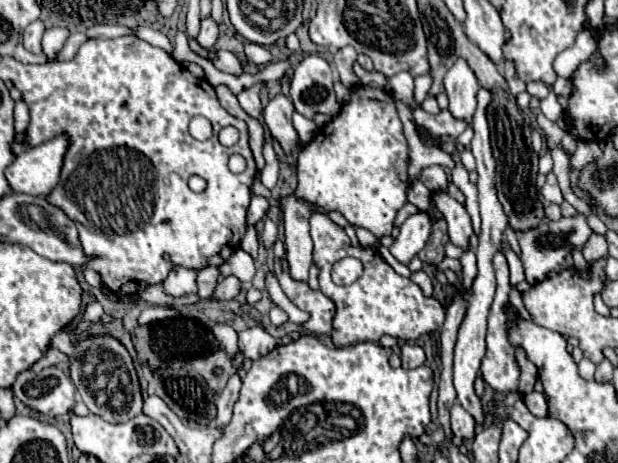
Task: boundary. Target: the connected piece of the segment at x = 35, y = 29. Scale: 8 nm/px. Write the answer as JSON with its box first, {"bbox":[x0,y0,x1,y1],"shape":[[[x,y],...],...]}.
{"bbox":[24,20,44,54],"shape":[[[40,20],[32,22],[26,30],[24,30],[24,48],[28,52],[34,52],[34,54],[40,54],[40,38],[44,34],[44,24]]]}

